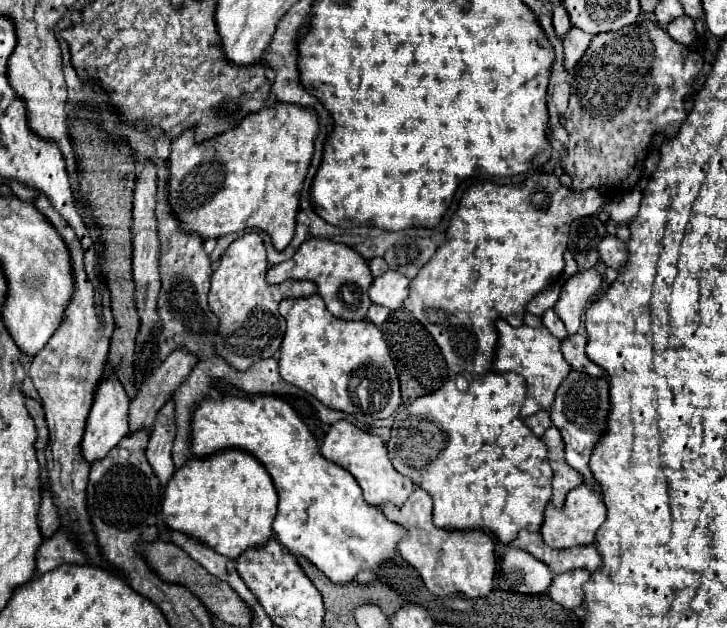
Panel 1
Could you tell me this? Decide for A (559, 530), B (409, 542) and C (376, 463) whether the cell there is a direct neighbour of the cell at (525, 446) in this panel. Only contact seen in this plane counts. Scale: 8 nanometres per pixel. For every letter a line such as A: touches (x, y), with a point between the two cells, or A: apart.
A: touches (543, 516)
B: touches (451, 528)
C: touches (395, 468)

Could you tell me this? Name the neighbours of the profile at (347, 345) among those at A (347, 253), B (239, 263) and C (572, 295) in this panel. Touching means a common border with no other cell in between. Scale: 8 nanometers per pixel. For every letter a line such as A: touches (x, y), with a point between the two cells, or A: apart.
A: touches (334, 315)
B: touches (283, 316)
C: apart

